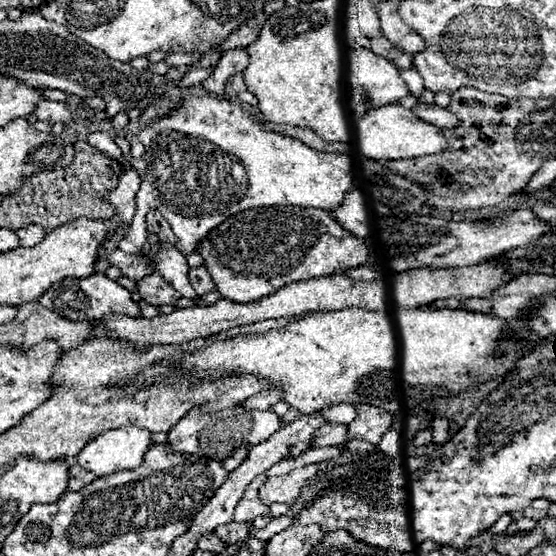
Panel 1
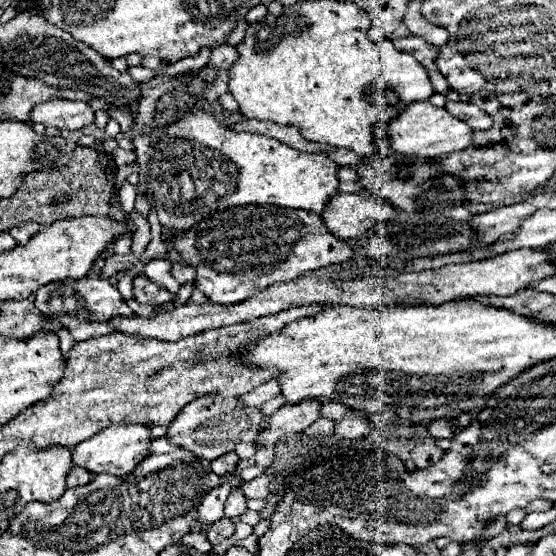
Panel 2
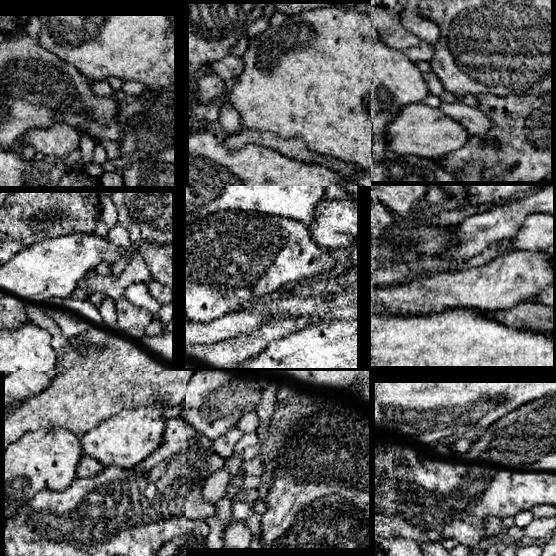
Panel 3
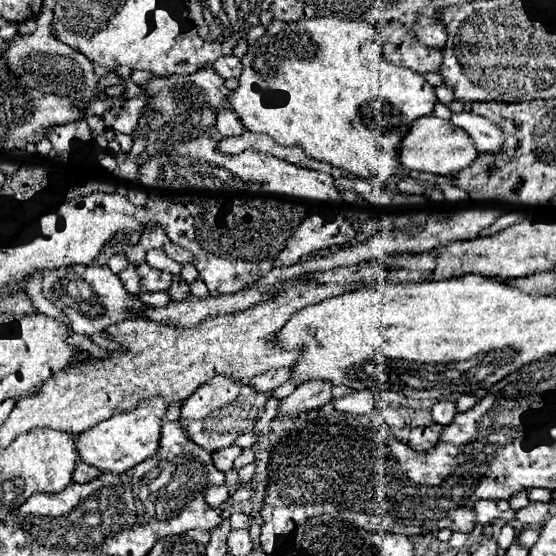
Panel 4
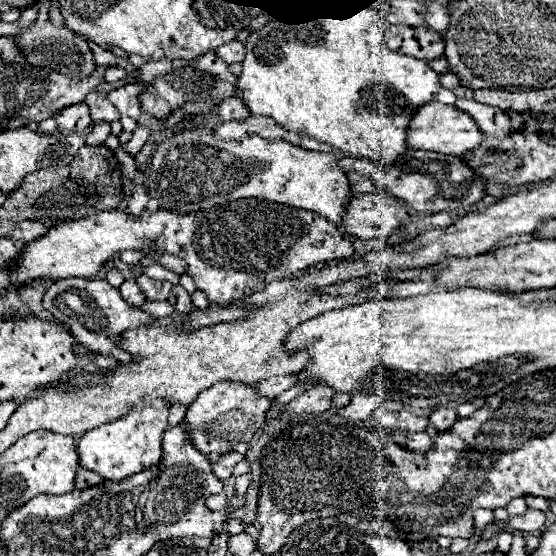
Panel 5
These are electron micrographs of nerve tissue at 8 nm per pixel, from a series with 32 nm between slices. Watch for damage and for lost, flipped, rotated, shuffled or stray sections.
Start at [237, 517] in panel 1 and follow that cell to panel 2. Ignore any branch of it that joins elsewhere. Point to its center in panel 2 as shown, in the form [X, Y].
[236, 504]

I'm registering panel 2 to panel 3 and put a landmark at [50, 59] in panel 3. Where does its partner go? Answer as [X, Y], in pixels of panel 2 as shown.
[64, 36]

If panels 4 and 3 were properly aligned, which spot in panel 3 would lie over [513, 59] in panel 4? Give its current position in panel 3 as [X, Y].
[506, 55]

